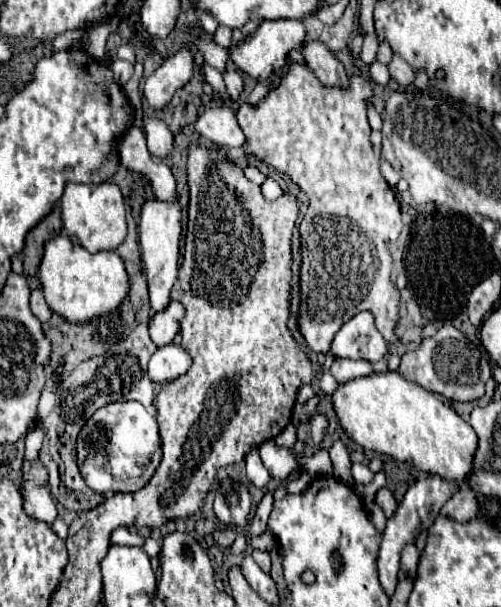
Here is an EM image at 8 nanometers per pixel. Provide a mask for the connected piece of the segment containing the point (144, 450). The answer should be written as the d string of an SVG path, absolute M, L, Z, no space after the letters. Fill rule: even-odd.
M113 402L99 408L79 432L77 462L87 486L99 494L141 490L161 462L161 438L155 418L139 402Z

